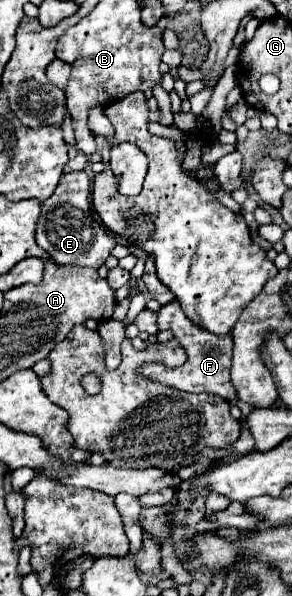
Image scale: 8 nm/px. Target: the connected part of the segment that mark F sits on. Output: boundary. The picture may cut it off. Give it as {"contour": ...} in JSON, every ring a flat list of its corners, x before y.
{"contour":[[174,299,172,303,160,307,160,311,156,313,158,317,158,329,170,329,174,333,174,339,178,339,178,343,182,345,182,349,186,349,186,363,179,367,168,369,161,363,148,362,144,363,139,369,139,375,146,377,152,381,160,381,164,385,170,385,174,389,180,391,188,391,188,393,212,393,212,395,220,395,224,399,234,399,234,387,230,383,230,357,232,357,232,337,224,337,220,339,218,335,200,329,198,325,194,325,184,311,180,309,180,303]]}

